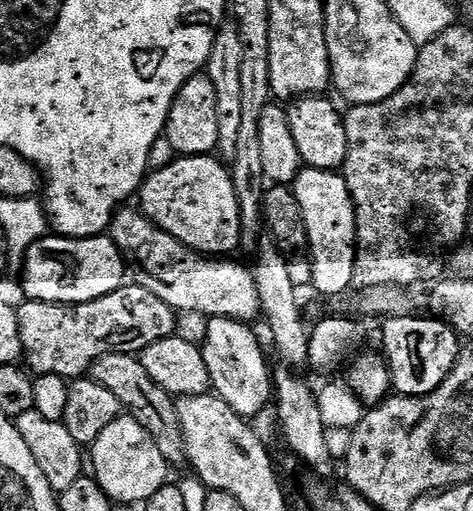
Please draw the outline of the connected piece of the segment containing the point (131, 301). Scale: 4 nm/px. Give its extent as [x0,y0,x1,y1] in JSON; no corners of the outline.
[16,282,177,382]

